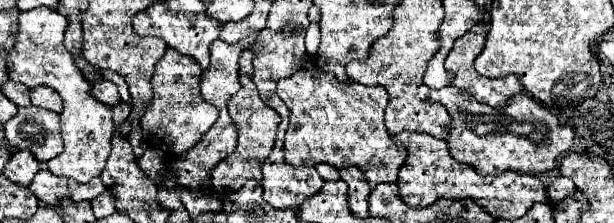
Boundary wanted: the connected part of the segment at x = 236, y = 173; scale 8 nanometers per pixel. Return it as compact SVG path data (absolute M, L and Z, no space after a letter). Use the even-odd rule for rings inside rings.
M239 75L239 81L241 81L241 89L239 89L239 93L235 93L229 99L229 105L227 105L229 115L235 121L235 127L237 127L237 147L229 157L219 161L211 171L213 189L221 197L237 191L239 187L243 187L251 179L257 181L257 183L261 181L261 165L263 165L265 157L269 155L269 151L273 149L275 133L277 133L277 125L279 125L279 113L273 111L271 107L267 107L259 99L259 93L257 93L251 77Z

